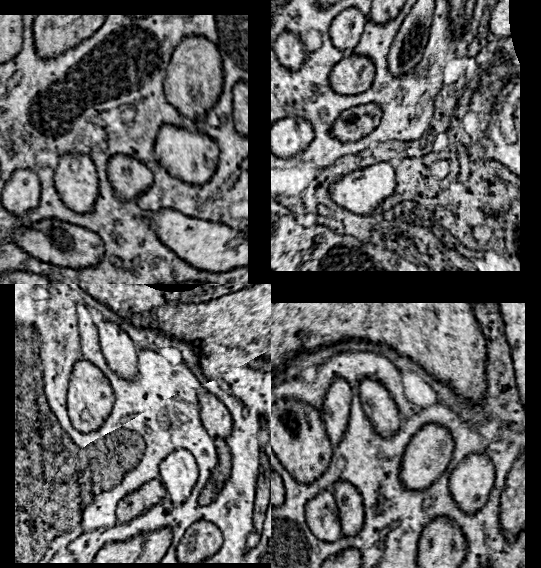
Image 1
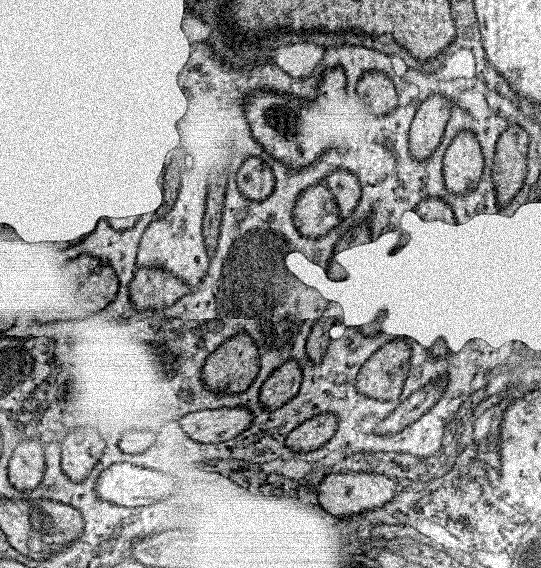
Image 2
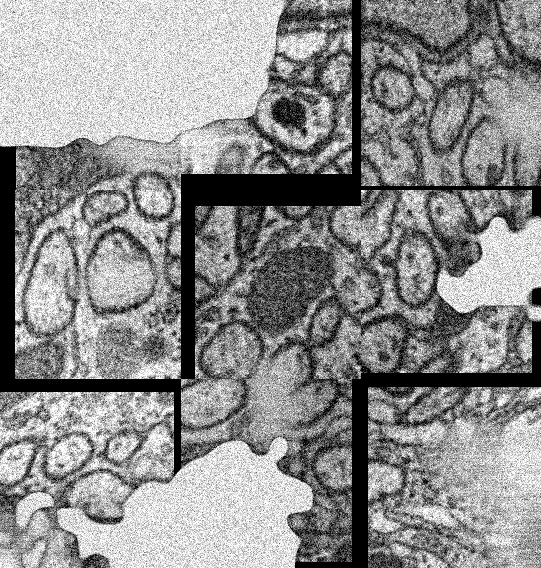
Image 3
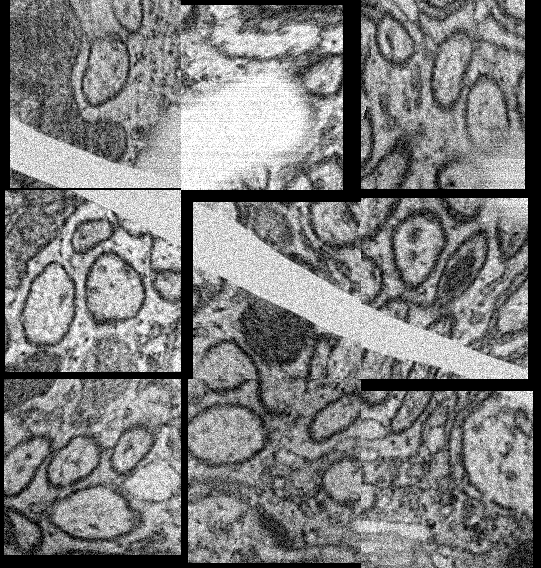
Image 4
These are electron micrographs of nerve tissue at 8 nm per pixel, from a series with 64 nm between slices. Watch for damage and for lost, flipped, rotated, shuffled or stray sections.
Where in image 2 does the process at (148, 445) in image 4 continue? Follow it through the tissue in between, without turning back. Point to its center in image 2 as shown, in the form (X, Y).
(137, 442)

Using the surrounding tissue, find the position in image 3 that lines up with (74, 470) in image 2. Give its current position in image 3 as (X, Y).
(55, 476)

